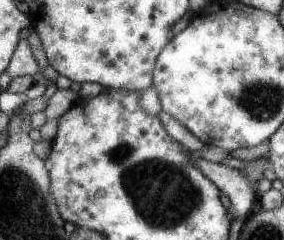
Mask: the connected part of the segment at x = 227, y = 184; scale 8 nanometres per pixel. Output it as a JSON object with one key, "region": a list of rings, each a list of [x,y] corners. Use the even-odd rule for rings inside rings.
{"region":[[[193,156],[193,158],[195,164],[200,166],[201,172],[212,180],[213,184],[216,184],[217,188],[220,188],[229,199],[231,205],[229,220],[248,215],[249,206],[256,197],[250,187],[250,182],[237,169],[221,163],[210,163],[201,157]]]}

